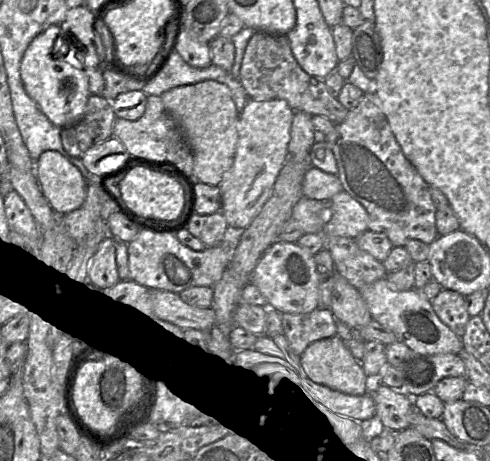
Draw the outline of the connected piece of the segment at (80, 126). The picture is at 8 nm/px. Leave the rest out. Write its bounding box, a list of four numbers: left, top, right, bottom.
[61,94,115,158]

